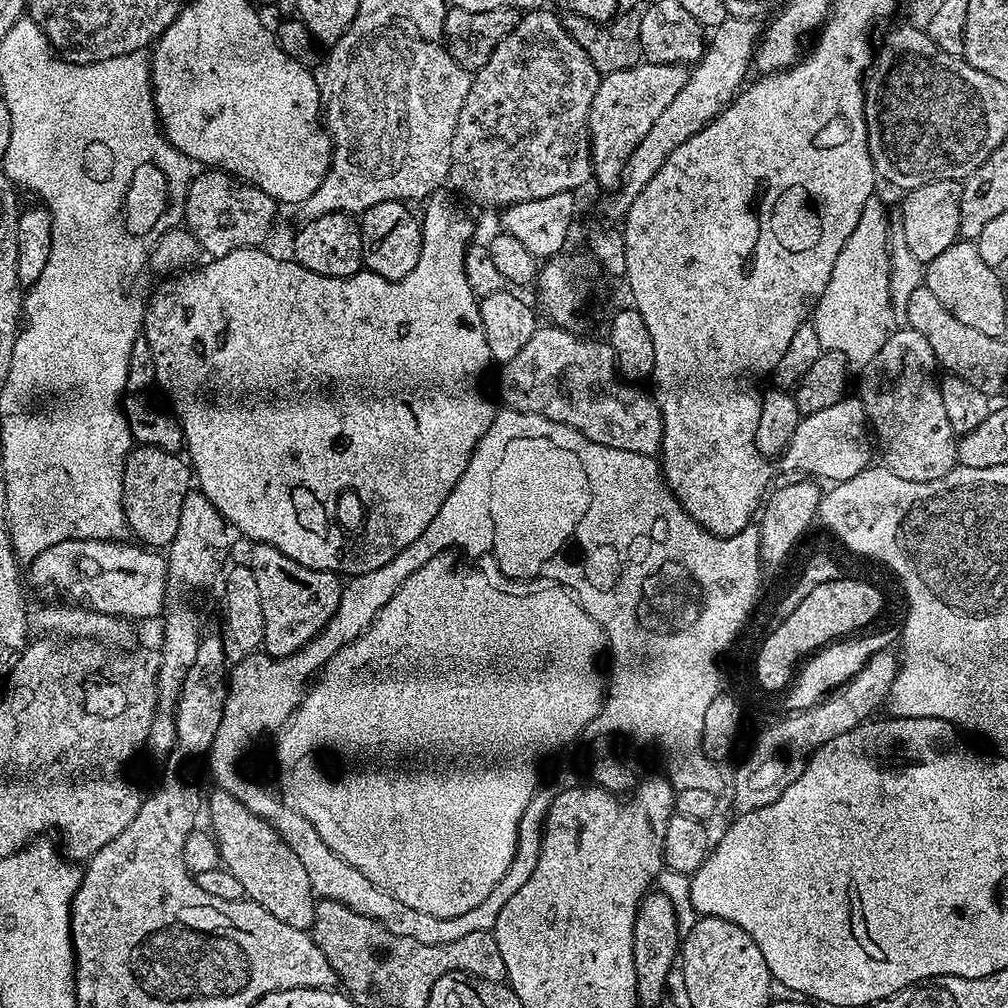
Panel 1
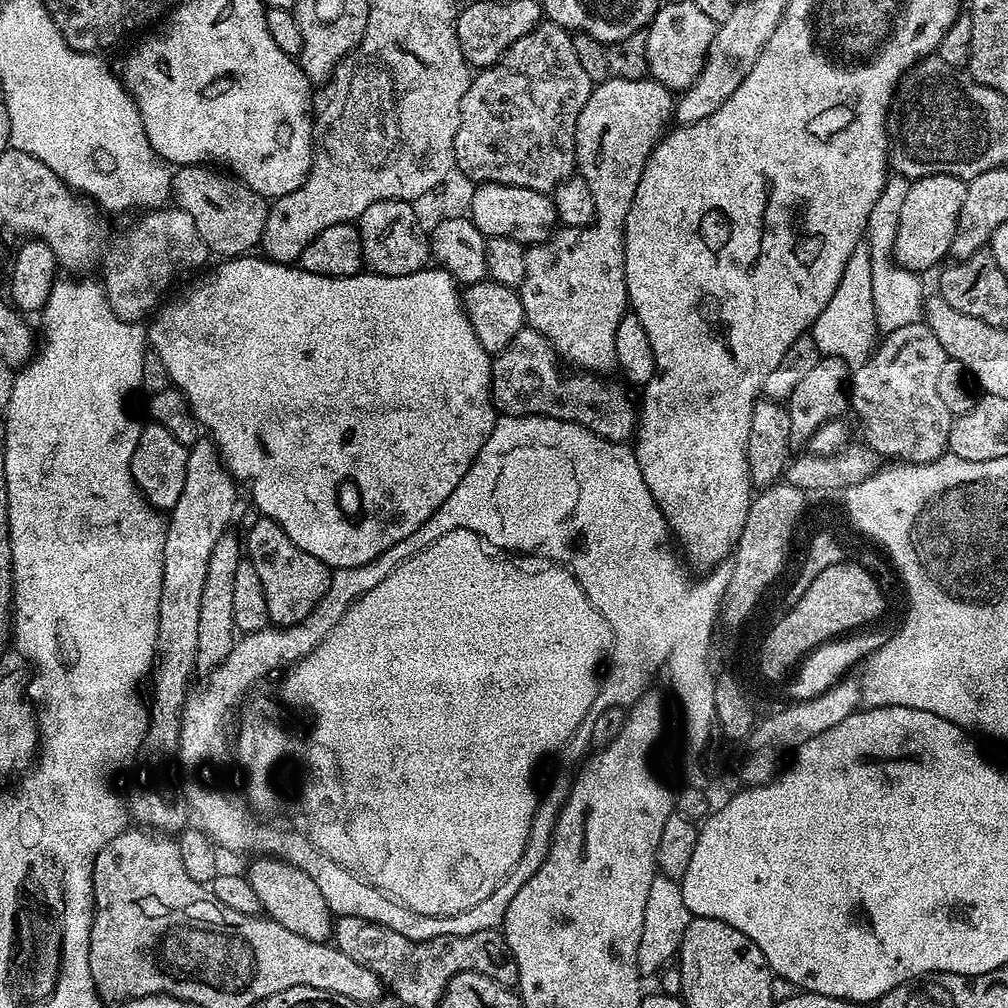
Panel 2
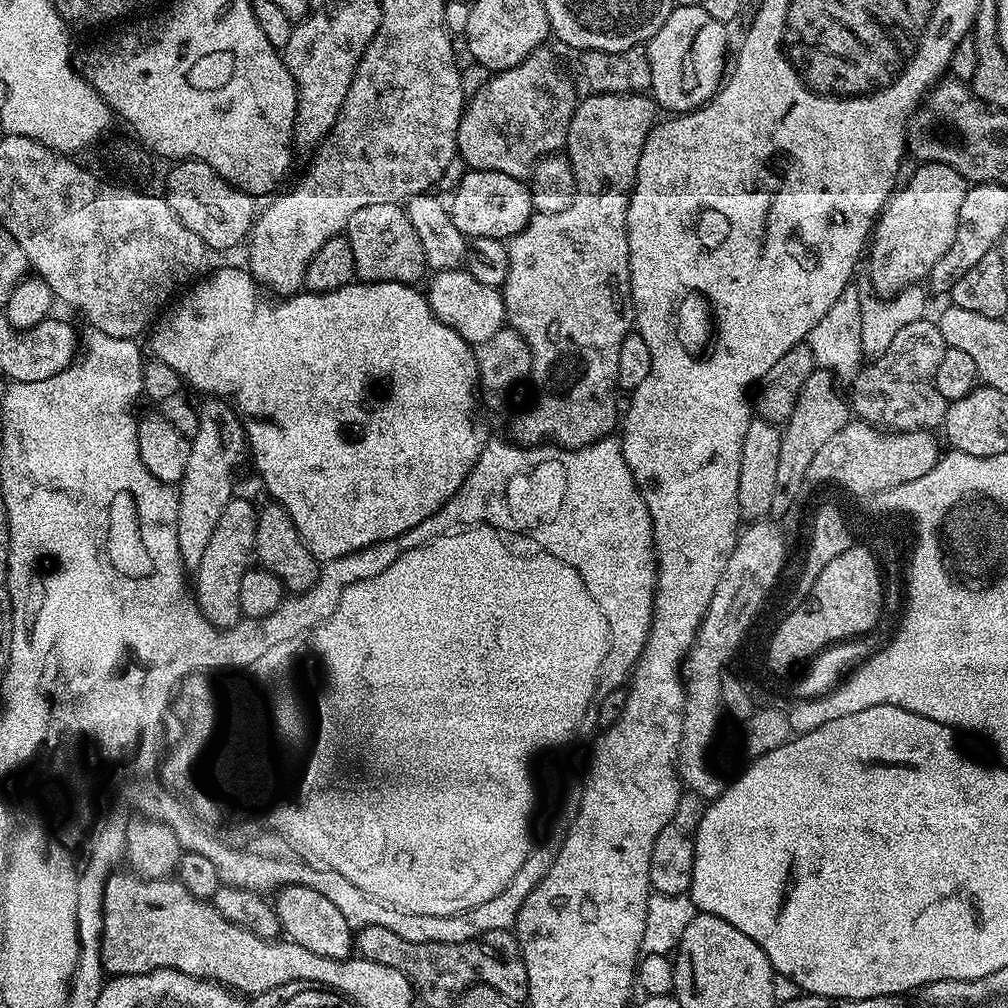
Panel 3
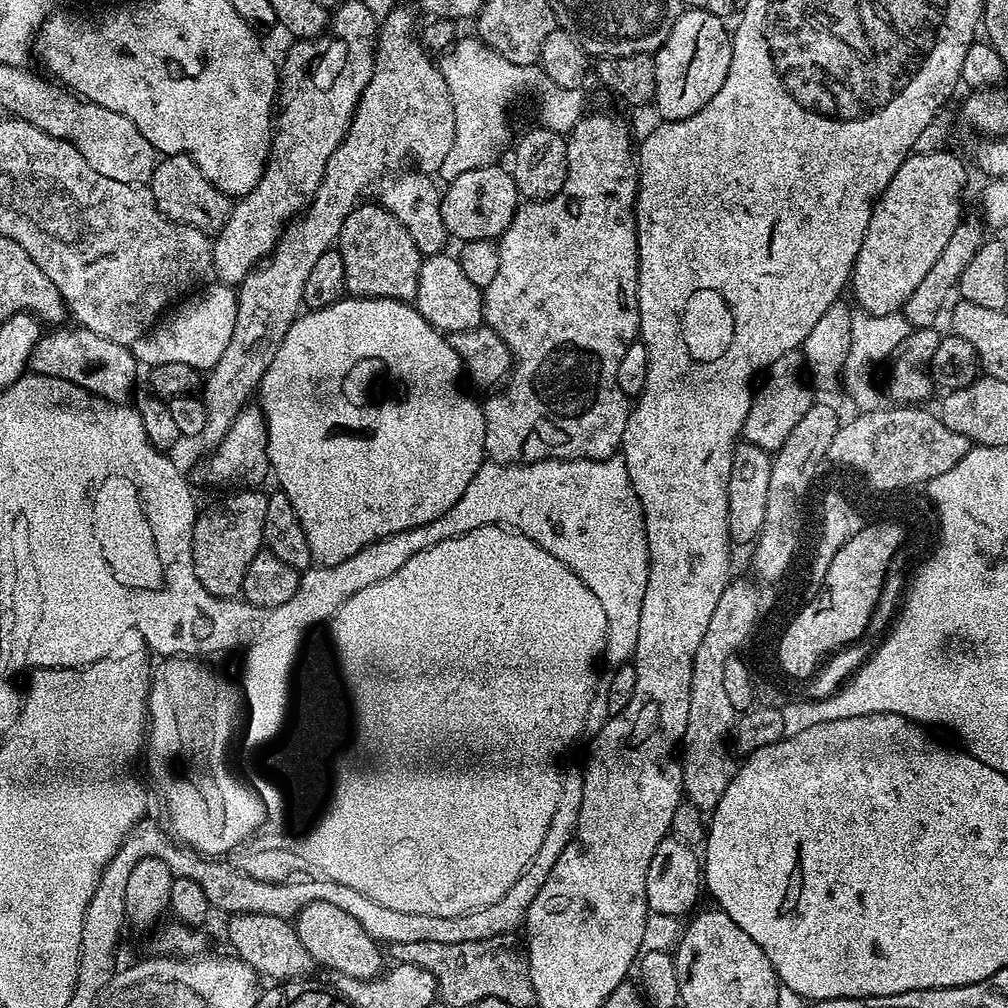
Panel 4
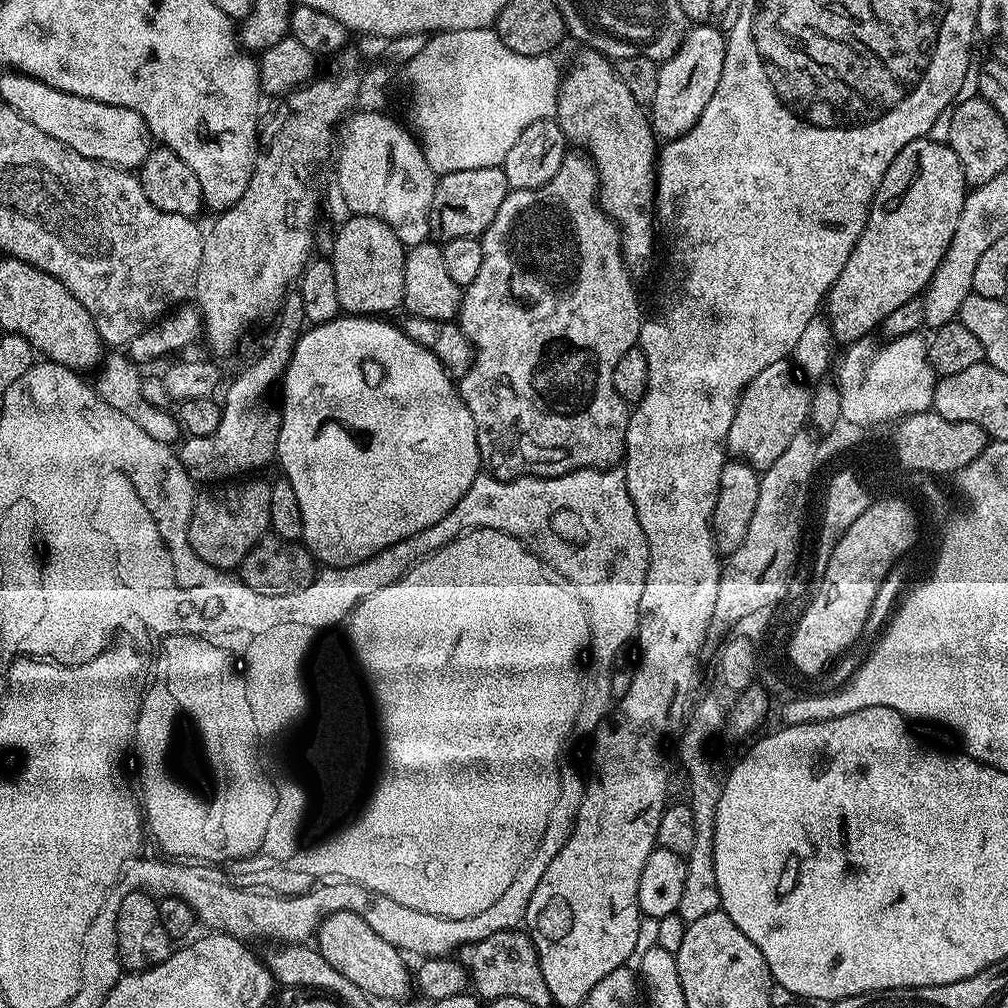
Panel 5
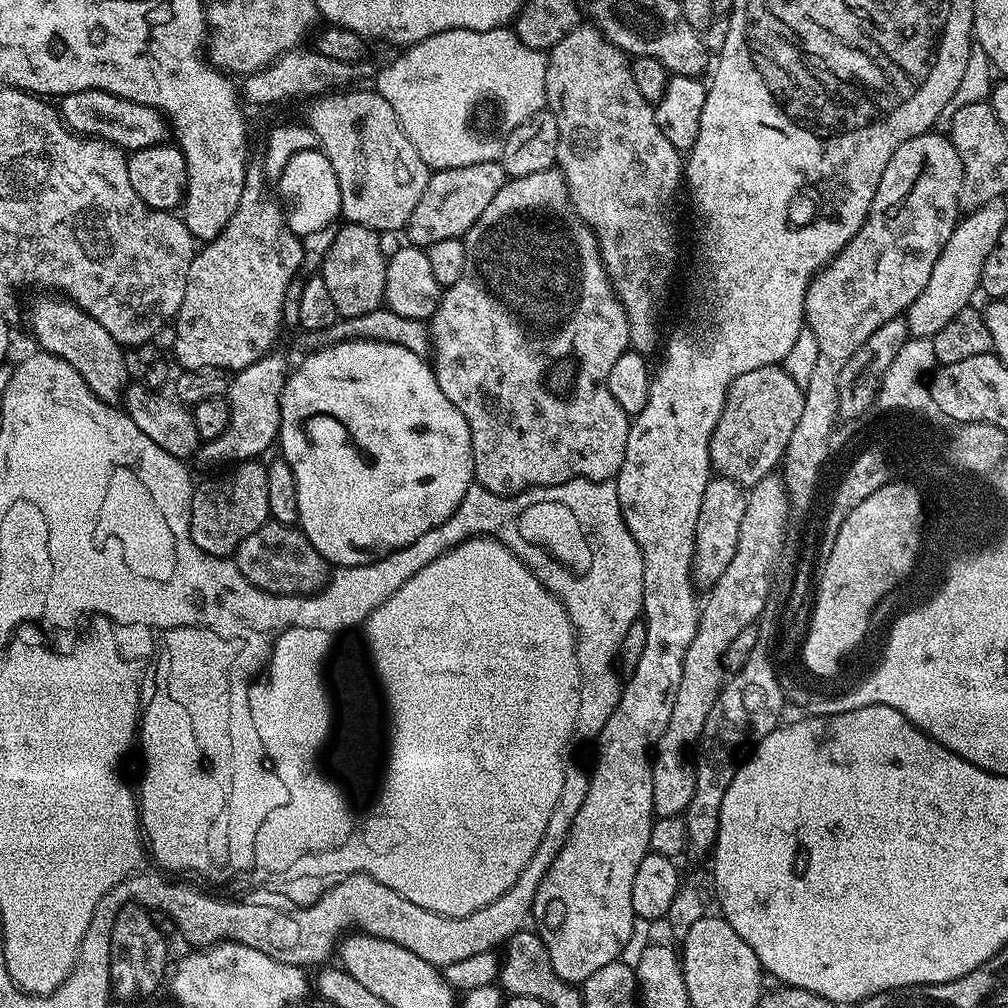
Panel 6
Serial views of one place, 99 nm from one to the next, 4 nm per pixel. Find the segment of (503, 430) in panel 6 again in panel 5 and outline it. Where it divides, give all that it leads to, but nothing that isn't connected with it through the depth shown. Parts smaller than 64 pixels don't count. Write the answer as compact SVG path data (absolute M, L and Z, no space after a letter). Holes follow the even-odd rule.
M568 150L562 158L558 172L541 188L509 191L507 198L498 206L494 222L479 237L482 248L482 270L474 282L463 289L460 297L458 323L468 336L474 349L474 359L467 372L458 380L458 391L470 418L476 423L478 450L483 471L500 480L517 480L523 476L565 476L583 468L614 468L623 461L626 430L628 429L629 405L614 390L614 366L626 350L637 347L640 338L640 300L632 285L633 273L620 253L620 229L600 206L597 193L600 177L591 159L583 151Z

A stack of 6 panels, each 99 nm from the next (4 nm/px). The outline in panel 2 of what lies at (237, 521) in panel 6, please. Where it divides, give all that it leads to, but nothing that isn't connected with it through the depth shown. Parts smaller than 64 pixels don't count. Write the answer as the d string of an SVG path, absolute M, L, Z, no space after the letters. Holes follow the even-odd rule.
M233 534L218 538L214 554L210 554L210 566L206 570L206 587L202 589L202 607L198 609L198 650L196 668L211 670L223 664L238 643L238 629L234 622L234 570L242 559L242 540Z

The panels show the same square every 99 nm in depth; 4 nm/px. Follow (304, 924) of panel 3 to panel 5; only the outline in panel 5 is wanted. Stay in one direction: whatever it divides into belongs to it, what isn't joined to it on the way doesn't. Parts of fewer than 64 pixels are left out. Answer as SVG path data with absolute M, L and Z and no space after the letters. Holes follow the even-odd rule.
M353 912L331 913L319 924L314 933L314 947L342 978L354 982L365 997L377 996L380 1000L400 1000L414 988L414 976L404 965L405 957L399 948L390 946L386 938L374 934L363 918Z

